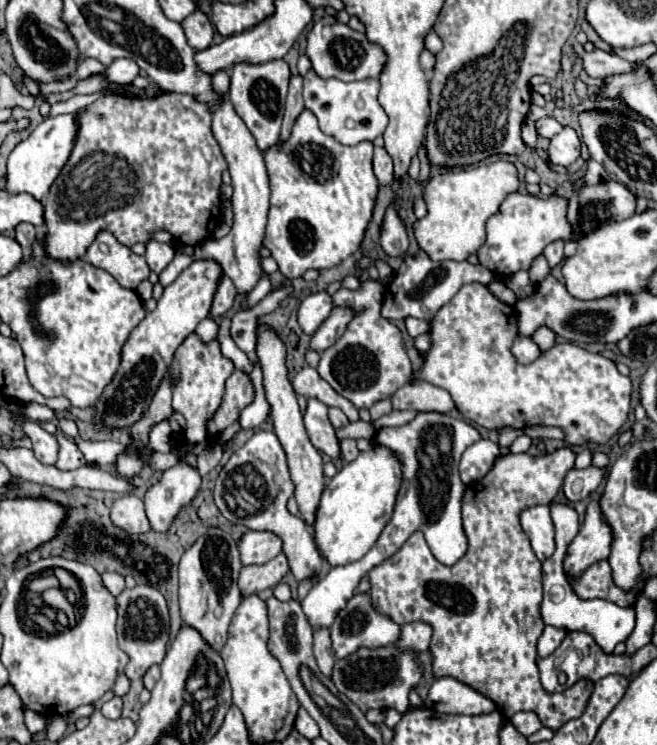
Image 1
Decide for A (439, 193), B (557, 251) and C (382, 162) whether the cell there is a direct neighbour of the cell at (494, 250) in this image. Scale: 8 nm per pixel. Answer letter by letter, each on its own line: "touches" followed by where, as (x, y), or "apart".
A: touches (489, 218)
B: touches (552, 243)
C: apart

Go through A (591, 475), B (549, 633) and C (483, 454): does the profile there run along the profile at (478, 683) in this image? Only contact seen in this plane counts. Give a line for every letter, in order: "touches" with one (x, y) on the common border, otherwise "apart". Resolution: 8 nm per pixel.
A: touches (564, 477)
B: touches (537, 640)
C: touches (486, 473)

